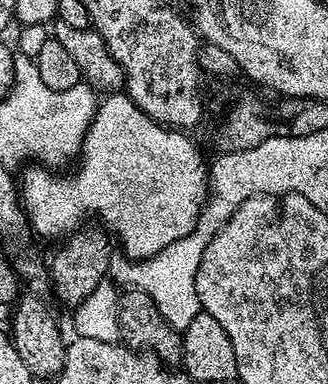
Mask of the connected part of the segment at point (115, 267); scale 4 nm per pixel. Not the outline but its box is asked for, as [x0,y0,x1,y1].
[108,240,206,331]

